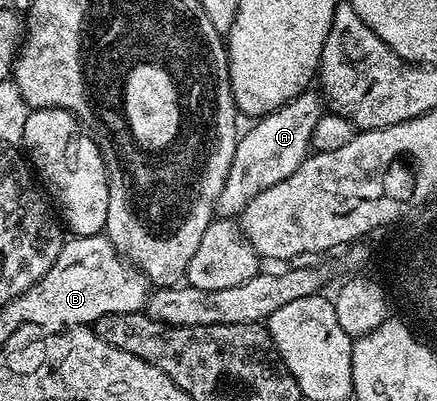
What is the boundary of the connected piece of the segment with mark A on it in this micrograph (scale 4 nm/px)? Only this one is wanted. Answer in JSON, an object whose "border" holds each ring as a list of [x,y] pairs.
{"border":[[[307,90],[279,110],[268,112],[266,116],[250,123],[253,125],[240,133],[235,146],[235,158],[231,158],[227,182],[217,199],[216,215],[221,218],[240,217],[247,202],[251,202],[255,194],[275,186],[275,182],[283,182],[283,178],[291,178],[291,174],[295,174],[306,156],[310,155],[311,134],[322,115],[322,97],[316,91]]]}

